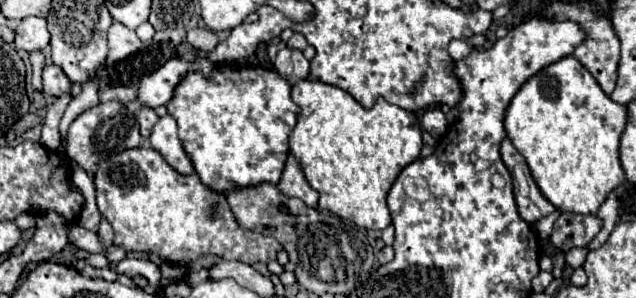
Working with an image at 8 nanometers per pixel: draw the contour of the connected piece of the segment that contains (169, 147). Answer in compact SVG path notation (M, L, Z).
M164 116L160 118L154 128L152 128L152 134L150 134L150 146L154 150L158 150L164 160L174 168L178 170L180 174L192 174L194 172L194 166L190 162L190 158L186 156L184 148L182 148L182 142L178 138L178 130L176 130L176 120L172 116Z

